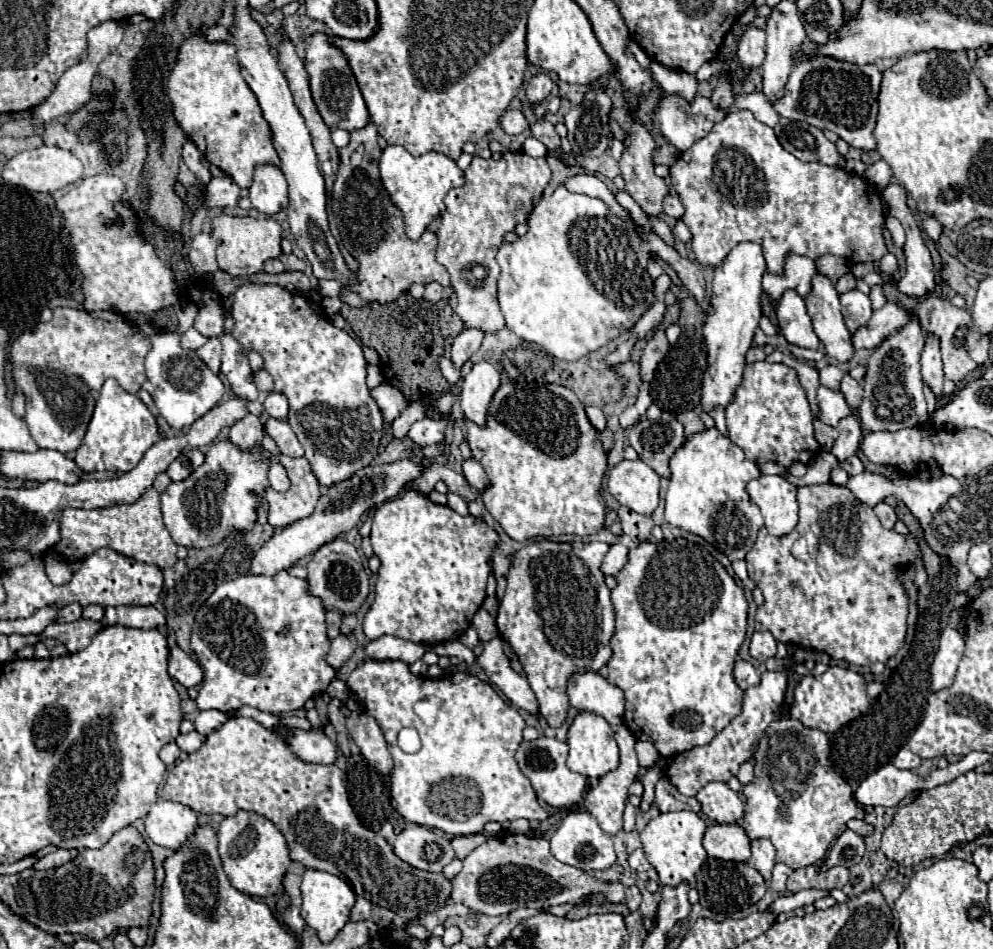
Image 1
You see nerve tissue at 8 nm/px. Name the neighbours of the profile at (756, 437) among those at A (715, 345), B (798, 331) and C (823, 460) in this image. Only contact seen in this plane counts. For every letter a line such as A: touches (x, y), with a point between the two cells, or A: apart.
A: touches (737, 387)
B: apart
C: touches (814, 457)

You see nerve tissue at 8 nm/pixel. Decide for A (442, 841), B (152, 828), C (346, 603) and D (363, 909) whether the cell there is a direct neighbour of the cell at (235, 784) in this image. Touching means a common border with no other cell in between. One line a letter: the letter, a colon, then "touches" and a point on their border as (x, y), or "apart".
A: touches (409, 865)
B: touches (179, 802)
C: apart
D: touches (365, 898)

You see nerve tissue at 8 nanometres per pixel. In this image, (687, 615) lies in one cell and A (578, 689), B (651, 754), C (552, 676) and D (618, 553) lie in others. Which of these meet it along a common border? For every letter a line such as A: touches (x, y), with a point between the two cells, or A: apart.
A: touches (622, 693)
B: touches (652, 744)
C: touches (615, 628)
D: touches (625, 563)

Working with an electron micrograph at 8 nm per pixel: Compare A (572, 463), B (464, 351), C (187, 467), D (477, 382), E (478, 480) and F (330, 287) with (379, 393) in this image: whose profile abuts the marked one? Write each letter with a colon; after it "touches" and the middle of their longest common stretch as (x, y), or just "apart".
A: apart
B: apart
C: apart
D: apart
E: apart
F: apart

